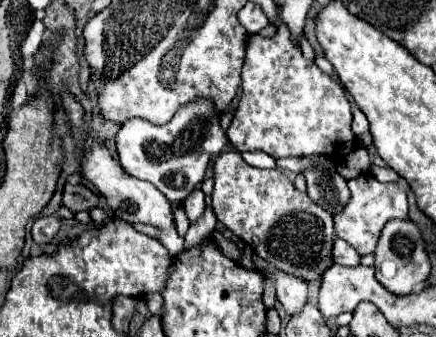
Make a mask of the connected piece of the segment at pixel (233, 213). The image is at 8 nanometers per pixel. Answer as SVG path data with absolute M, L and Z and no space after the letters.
M224 152L214 162L214 192L212 208L216 218L240 240L250 244L254 252L266 260L270 266L298 276L306 282L320 280L322 272L334 264L332 246L334 246L334 222L332 216L308 198L306 192L294 188L294 184L278 170L260 170L244 162L240 152Z

